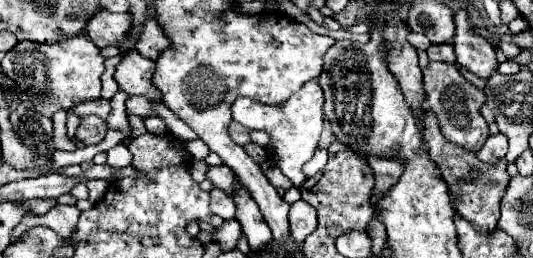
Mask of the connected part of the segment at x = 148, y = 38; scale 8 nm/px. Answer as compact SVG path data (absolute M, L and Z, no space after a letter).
M146 17L142 27L140 27L140 35L136 37L136 49L144 55L150 57L152 61L158 59L158 55L168 47L168 39L164 39L164 31L160 29L160 25Z

